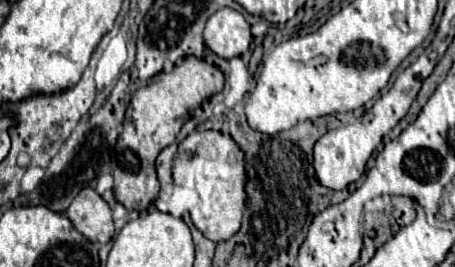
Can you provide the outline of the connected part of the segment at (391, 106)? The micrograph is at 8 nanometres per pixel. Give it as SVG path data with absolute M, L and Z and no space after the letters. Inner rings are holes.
M419 57L413 65L409 65L393 83L393 87L355 123L327 131L317 143L315 143L315 175L321 185L333 190L342 190L349 183L355 183L363 173L369 157L373 155L373 149L381 143L381 139L407 115L411 103L415 101L421 83L429 77L433 69L433 63L427 57Z

